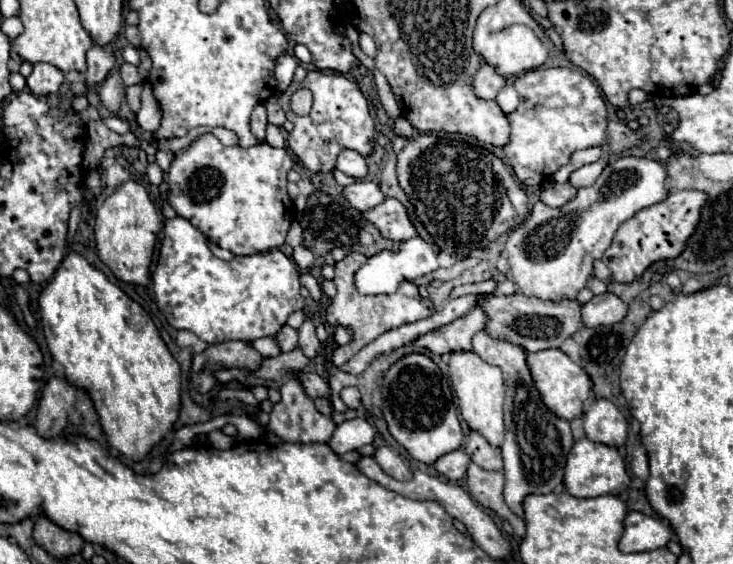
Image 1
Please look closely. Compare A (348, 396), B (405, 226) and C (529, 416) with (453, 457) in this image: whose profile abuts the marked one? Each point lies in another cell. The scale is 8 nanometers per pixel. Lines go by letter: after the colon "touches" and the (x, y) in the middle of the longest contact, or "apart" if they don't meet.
A: apart
B: apart
C: apart

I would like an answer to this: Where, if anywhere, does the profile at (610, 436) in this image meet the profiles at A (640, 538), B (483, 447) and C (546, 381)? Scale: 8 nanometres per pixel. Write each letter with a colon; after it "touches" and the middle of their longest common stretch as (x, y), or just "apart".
A: apart
B: apart
C: touches (585, 408)

